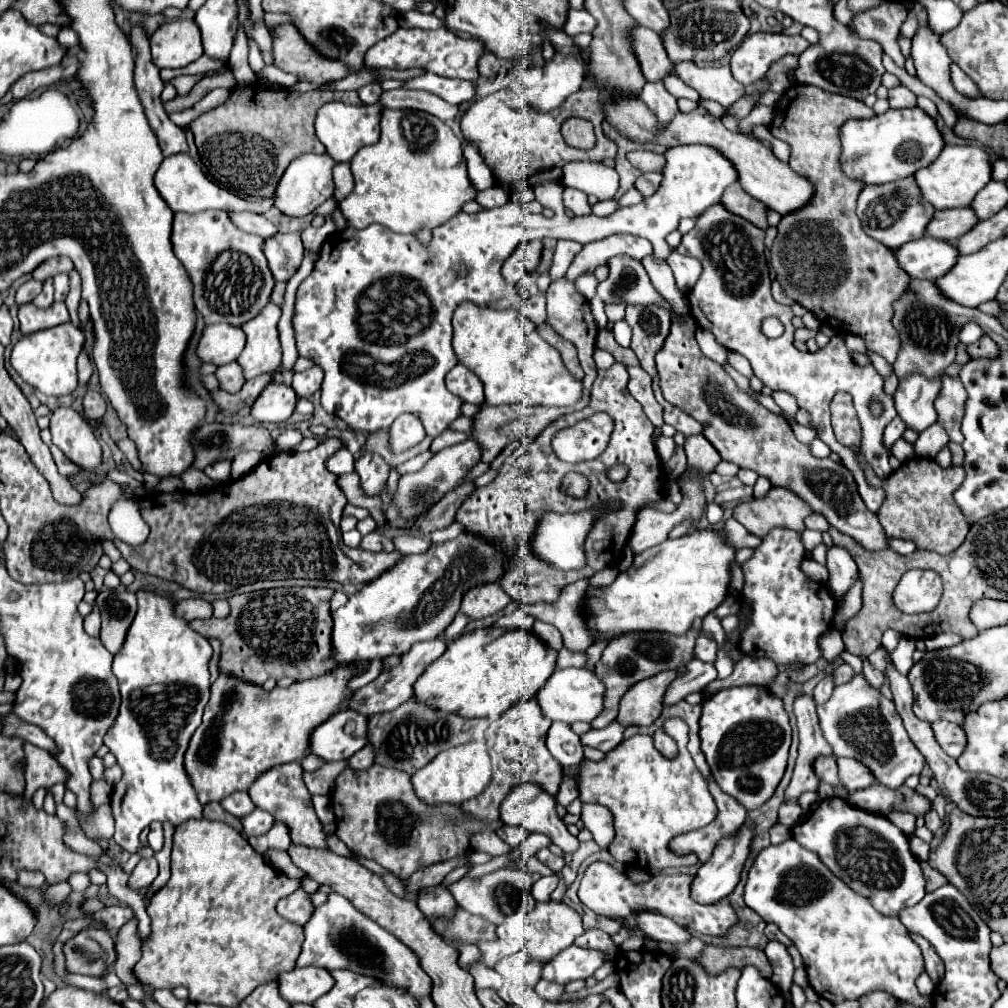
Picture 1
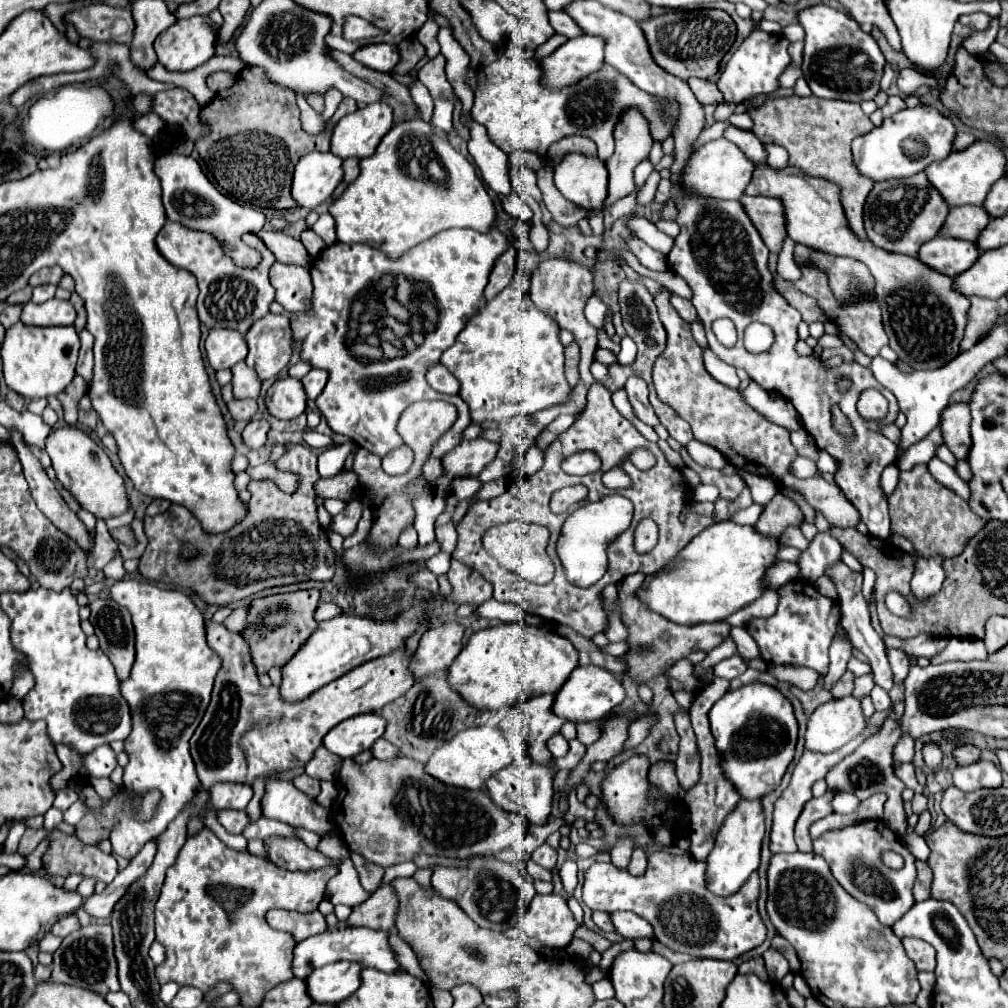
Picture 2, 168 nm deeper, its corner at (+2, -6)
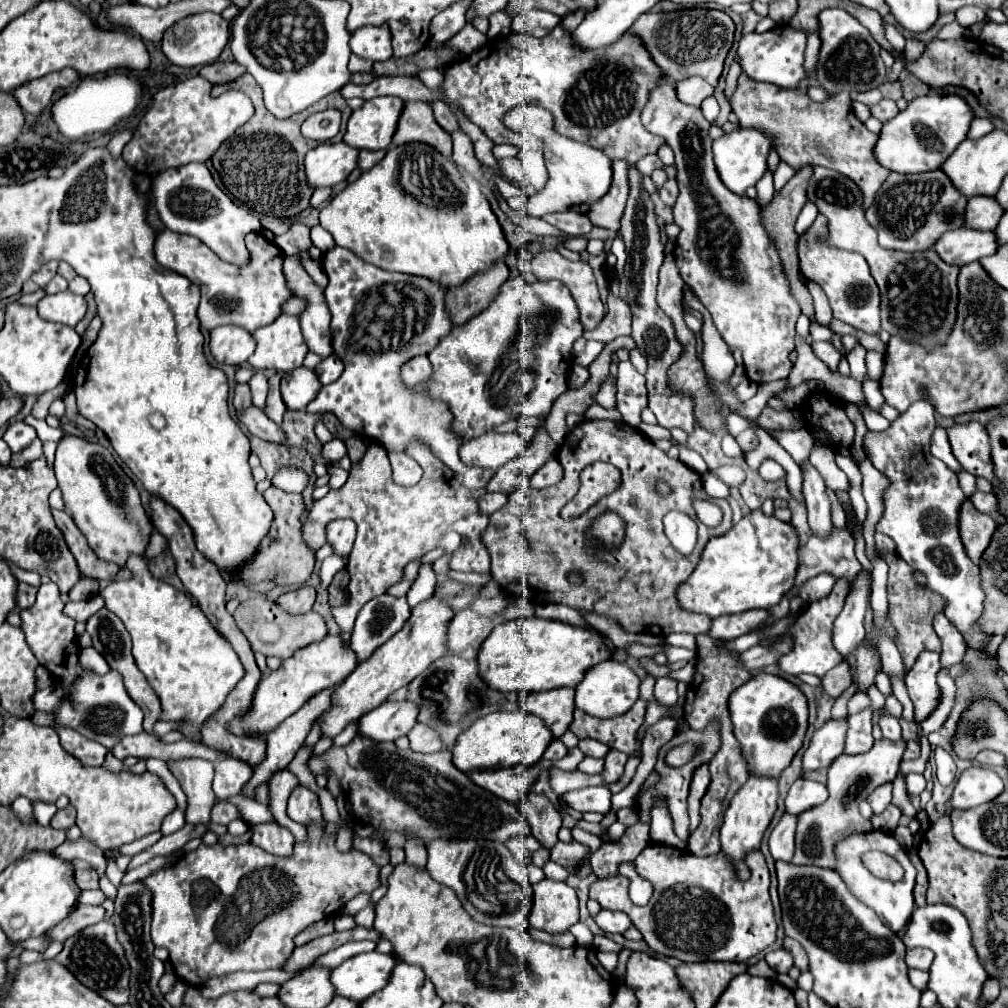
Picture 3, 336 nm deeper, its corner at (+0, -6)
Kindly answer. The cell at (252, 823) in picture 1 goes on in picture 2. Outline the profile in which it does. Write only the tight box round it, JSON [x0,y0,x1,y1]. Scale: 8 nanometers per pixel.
[218,810,250,834]

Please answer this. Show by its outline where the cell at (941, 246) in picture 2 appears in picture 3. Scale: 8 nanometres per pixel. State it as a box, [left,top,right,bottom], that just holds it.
[934,228,998,268]

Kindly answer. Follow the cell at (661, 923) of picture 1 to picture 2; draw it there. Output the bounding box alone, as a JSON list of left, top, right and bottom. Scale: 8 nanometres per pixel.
[610,910,652,940]

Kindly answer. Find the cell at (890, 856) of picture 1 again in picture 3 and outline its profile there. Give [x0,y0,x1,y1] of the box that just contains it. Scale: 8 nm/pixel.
[834,830,916,932]

